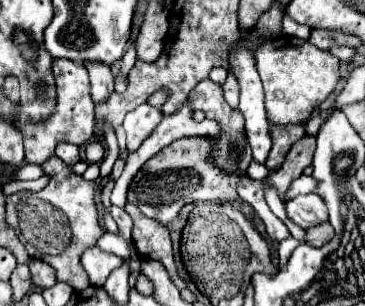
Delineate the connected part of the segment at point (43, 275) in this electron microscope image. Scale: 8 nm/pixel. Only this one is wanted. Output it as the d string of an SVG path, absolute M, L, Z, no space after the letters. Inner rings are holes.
M29 260L29 270L31 270L35 286L39 286L39 288L51 288L51 286L57 284L55 270L49 264L45 264L41 260Z

